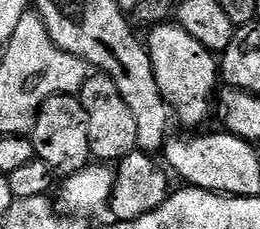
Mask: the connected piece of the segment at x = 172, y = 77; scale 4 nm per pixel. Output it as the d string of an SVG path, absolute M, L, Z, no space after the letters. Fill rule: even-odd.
M163 23L153 26L149 30L150 41L148 48L152 59L152 71L156 71L156 84L160 87L160 95L164 95L167 105L170 106L173 116L182 125L187 125L187 130L194 131L212 117L212 106L216 101L216 94L220 89L220 61L215 54L204 47L204 43L196 43L188 31L184 31L177 23Z

